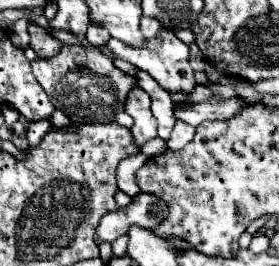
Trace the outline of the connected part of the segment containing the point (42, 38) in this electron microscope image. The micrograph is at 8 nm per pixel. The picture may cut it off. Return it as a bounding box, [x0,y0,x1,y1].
[29,24,63,58]

